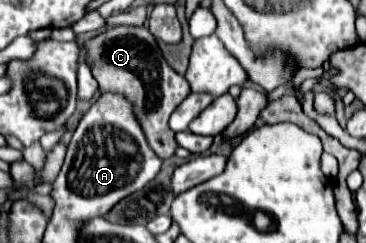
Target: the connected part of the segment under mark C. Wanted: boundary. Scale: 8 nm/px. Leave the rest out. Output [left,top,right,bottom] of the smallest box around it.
[86,26,190,158]

